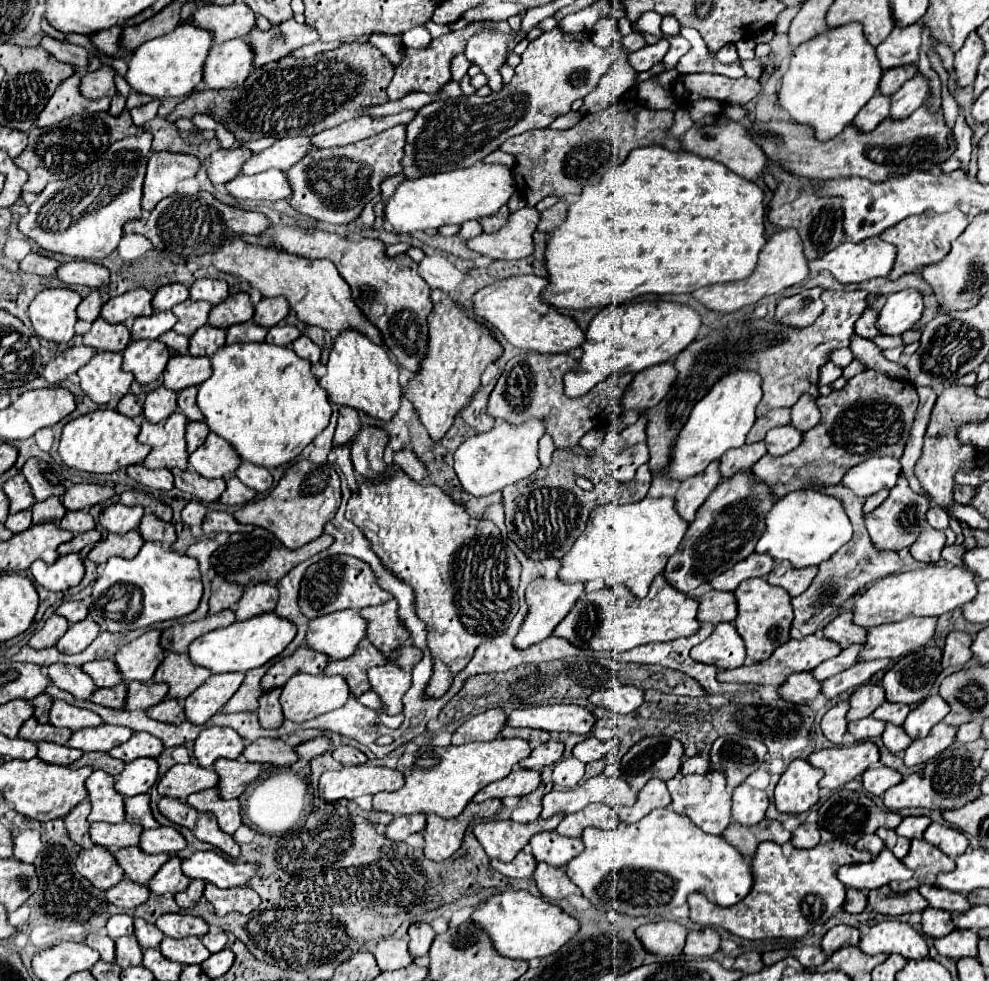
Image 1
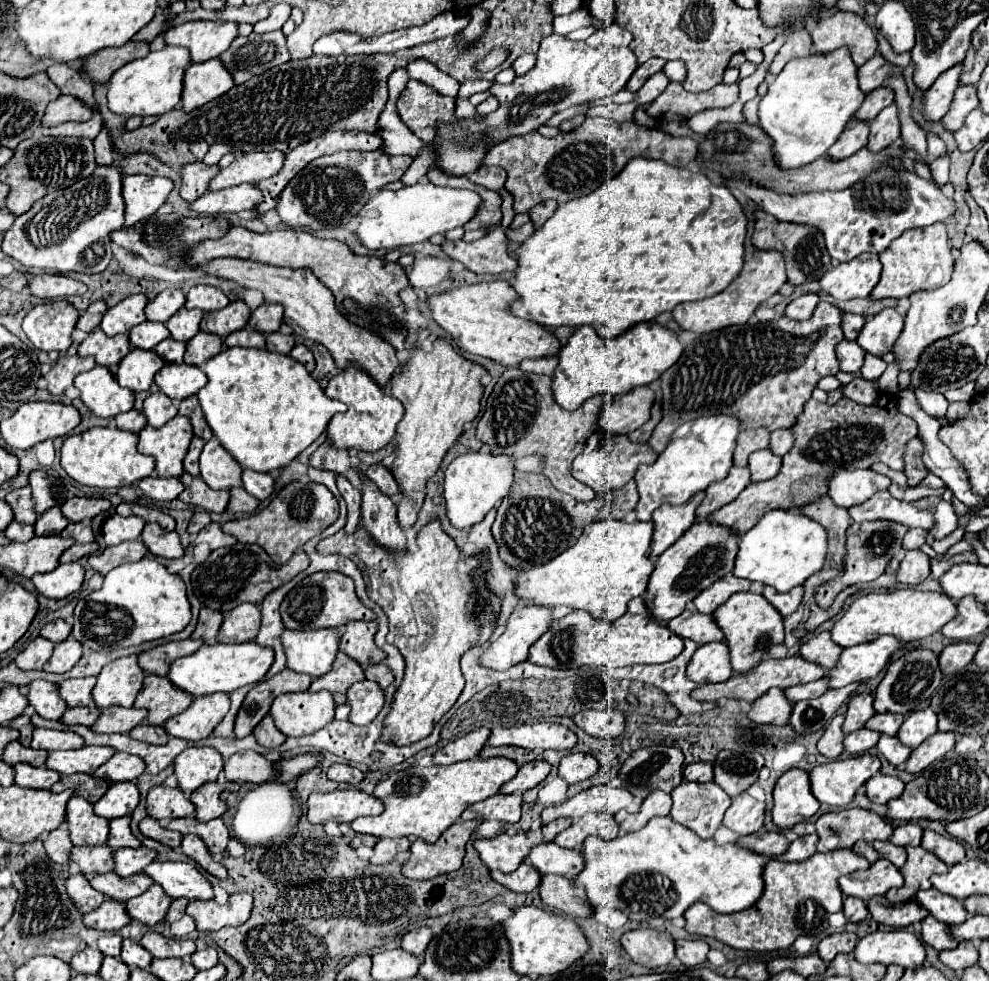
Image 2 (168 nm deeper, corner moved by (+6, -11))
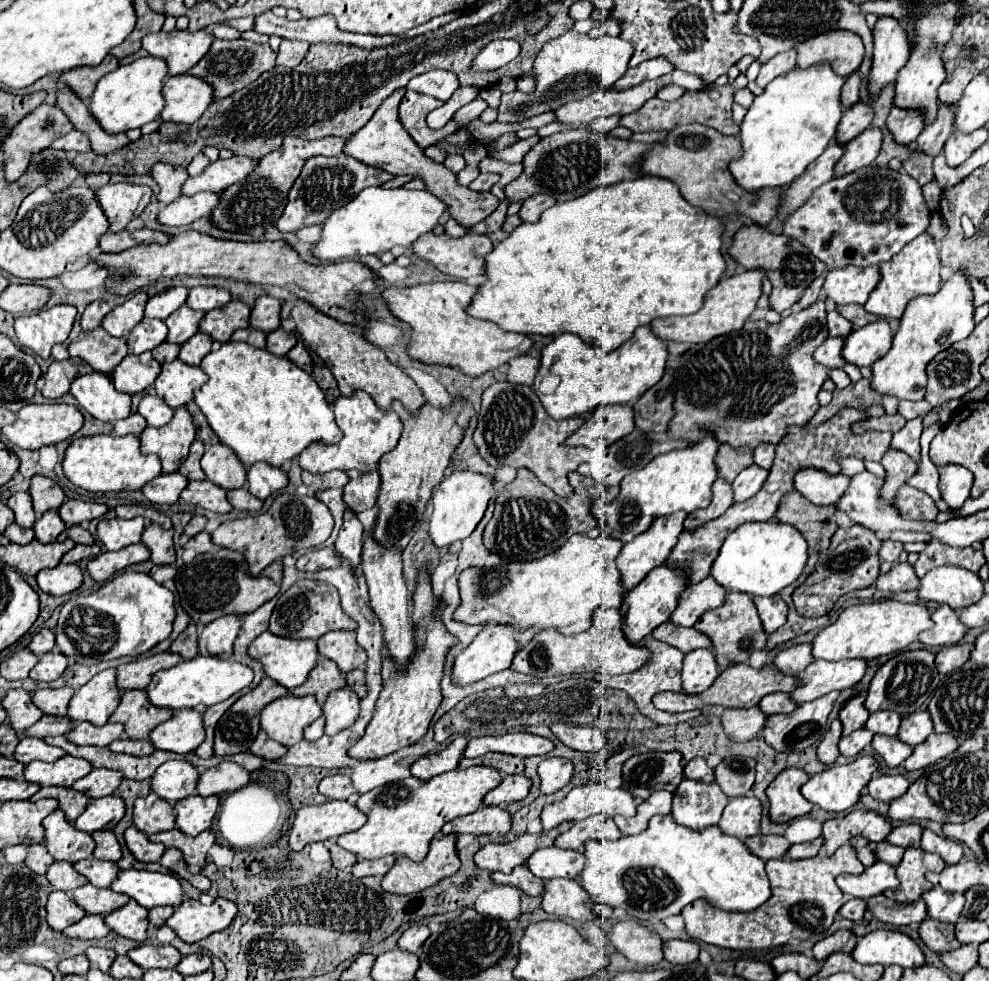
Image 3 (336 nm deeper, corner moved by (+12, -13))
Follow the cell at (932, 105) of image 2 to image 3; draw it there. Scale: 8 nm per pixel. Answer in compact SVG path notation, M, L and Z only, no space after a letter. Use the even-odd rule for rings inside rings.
M894 107L886 123L898 143L912 143L924 129L924 115L920 115L920 111L908 111L908 109Z

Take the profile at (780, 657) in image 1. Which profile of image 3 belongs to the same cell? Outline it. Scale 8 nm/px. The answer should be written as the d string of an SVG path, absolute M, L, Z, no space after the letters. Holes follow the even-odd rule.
M746 663L740 665L732 665L726 671L720 673L720 677L702 693L696 695L688 695L688 693L672 693L672 691L662 691L660 695L654 695L654 705L662 711L690 711L690 709L702 709L706 705L720 705L720 707L754 707L760 703L760 699L768 693L776 693L776 691L794 691L798 683L798 677L790 677L784 675L782 671L778 671L776 667L762 667L762 669L754 669Z

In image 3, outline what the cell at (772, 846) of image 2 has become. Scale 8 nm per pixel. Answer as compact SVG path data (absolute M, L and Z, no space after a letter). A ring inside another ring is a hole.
M760 835L760 837L748 837L744 839L744 845L758 855L760 859L782 859L790 847L788 839L782 835Z

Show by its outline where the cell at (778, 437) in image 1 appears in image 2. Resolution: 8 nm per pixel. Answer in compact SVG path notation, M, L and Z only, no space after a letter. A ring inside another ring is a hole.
M762 449L758 453L752 453L750 455L750 463L748 463L748 469L750 469L750 475L752 475L752 483L758 483L758 481L768 481L772 477L778 475L780 471L780 457L774 457L770 453L770 449Z

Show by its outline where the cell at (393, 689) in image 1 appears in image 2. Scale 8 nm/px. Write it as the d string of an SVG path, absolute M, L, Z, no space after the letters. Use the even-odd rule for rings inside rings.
M362 681L352 685L346 691L348 705L350 705L350 717L348 721L352 725L368 725L374 721L374 717L380 713L384 705L384 691L374 685L374 681Z

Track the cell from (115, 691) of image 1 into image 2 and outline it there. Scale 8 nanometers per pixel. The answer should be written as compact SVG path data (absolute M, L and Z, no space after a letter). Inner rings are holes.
M94 705L82 707L82 709L66 709L60 721L64 725L86 725L86 727L90 727L98 719L98 713L100 713L100 709L94 709Z

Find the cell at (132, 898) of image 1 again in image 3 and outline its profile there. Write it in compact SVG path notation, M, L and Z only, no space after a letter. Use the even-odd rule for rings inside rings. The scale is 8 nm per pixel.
M84 915L78 923L64 929L64 935L78 939L102 939L110 933L102 915Z

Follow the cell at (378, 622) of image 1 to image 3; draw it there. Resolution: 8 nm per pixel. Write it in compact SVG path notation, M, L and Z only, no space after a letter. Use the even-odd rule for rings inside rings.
M328 631L318 639L318 653L338 663L342 673L364 667L364 649L356 643L354 631Z

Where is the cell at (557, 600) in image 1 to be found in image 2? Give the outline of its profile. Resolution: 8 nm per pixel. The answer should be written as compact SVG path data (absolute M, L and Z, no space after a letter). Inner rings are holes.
M520 603L508 617L506 631L480 655L478 663L494 671L506 671L528 659L528 649L546 629L550 629L550 609Z

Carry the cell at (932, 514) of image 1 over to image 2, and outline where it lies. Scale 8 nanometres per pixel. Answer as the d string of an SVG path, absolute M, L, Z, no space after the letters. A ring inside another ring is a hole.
M908 529L908 533L906 533L904 539L902 539L902 547L904 547L906 551L918 549L918 547L924 545L924 543L926 543L926 531L924 531L924 529Z

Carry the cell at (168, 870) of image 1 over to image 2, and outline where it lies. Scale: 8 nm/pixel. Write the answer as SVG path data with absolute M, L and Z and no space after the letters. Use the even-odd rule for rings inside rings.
M152 885L140 897L126 901L126 913L132 921L140 921L148 927L154 927L164 919L170 903L170 897L166 897L166 893L158 889L158 885Z

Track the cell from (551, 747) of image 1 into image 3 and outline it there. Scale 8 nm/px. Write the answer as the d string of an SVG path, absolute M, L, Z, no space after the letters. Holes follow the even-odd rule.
M524 773L508 775L508 777L502 779L502 783L496 789L486 793L484 803L486 805L500 805L500 803L520 801L520 799L524 799L530 793L530 787L532 787L532 781Z

